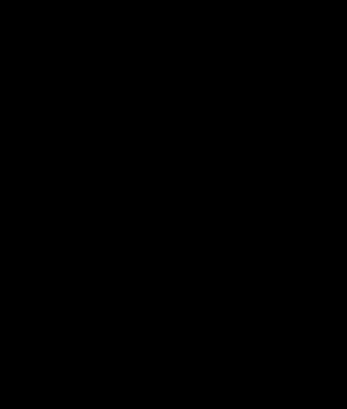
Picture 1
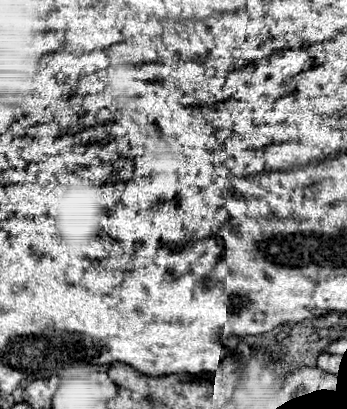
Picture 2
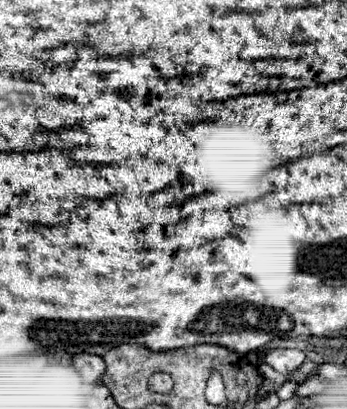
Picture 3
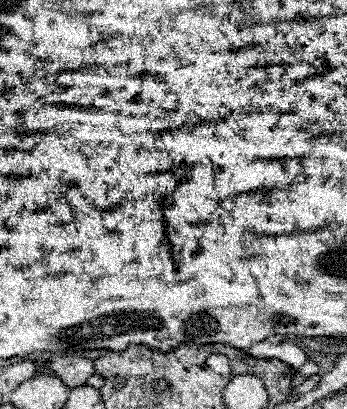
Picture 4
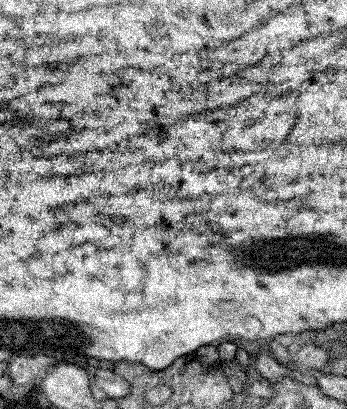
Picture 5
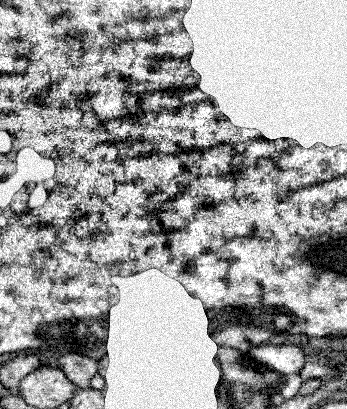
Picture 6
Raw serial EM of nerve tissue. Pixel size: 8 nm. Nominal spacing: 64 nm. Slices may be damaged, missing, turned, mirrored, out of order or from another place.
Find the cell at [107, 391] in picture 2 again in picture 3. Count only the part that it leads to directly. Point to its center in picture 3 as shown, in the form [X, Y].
[92, 367]

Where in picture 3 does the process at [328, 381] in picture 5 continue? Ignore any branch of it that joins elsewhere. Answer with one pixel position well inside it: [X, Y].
[315, 385]

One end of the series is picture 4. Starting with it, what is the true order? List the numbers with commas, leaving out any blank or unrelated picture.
4, 6, 3, 2, 5

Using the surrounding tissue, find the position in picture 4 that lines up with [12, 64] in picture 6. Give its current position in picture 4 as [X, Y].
[11, 68]

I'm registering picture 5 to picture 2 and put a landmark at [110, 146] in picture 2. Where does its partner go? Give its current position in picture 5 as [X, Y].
[108, 134]

